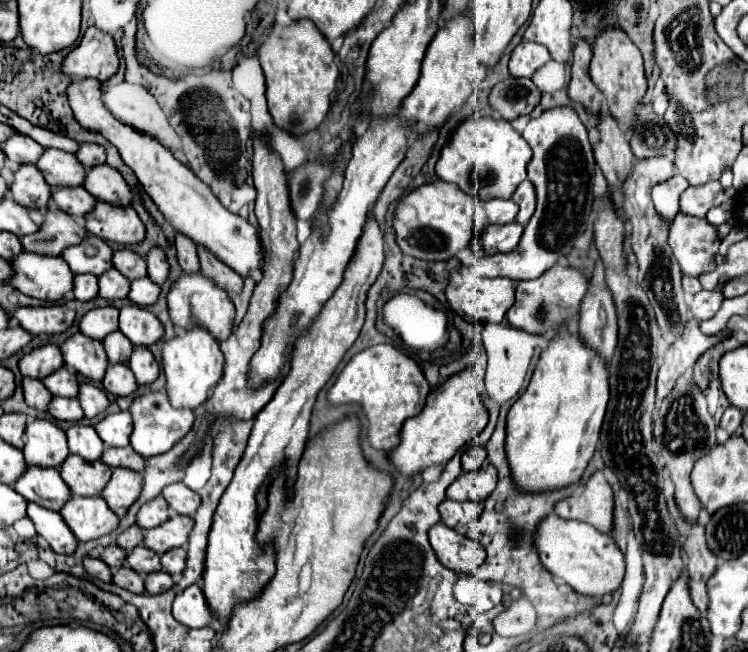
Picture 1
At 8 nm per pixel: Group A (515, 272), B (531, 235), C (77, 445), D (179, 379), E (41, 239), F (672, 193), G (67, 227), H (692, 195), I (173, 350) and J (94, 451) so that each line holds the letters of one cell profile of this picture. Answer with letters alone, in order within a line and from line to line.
A B
C J
D I
E G
F
H

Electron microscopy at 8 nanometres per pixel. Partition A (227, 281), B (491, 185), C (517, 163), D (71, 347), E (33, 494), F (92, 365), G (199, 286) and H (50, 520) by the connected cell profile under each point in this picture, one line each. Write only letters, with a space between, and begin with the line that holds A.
A
B C
D F
E
G
H

